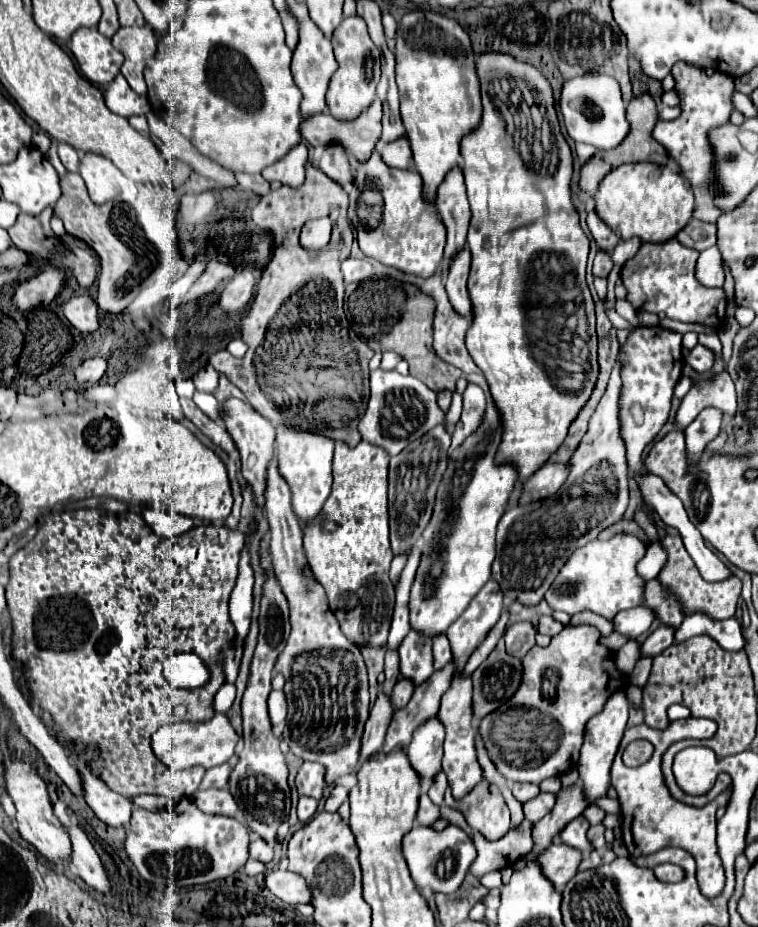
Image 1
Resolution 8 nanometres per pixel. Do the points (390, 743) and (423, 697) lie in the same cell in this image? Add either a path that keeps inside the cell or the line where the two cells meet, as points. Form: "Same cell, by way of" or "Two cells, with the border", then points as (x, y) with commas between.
Same cell, by way of (413, 723)

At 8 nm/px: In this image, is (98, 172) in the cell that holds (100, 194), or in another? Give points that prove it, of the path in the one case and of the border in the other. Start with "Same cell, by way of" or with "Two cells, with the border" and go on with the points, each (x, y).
Same cell, by way of (100, 183)

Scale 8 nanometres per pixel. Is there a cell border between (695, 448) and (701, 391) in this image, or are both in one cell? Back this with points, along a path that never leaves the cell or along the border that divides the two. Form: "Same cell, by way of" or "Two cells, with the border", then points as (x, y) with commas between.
Two cells, with the border (684, 430), (707, 407), (721, 409), (726, 413), (727, 417)

